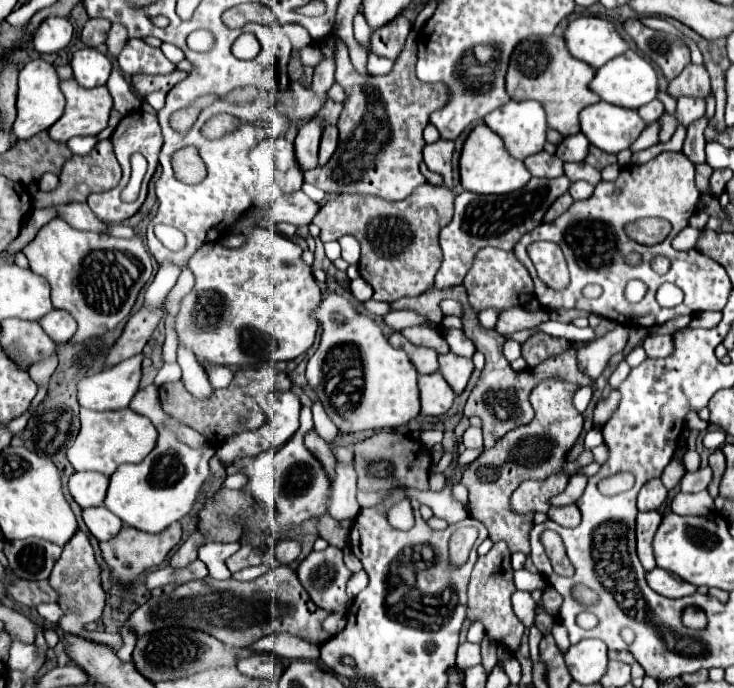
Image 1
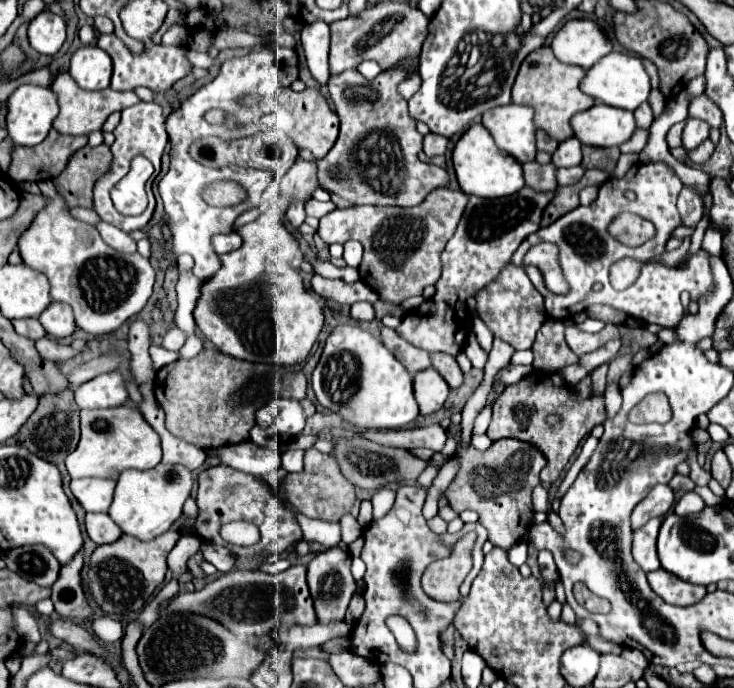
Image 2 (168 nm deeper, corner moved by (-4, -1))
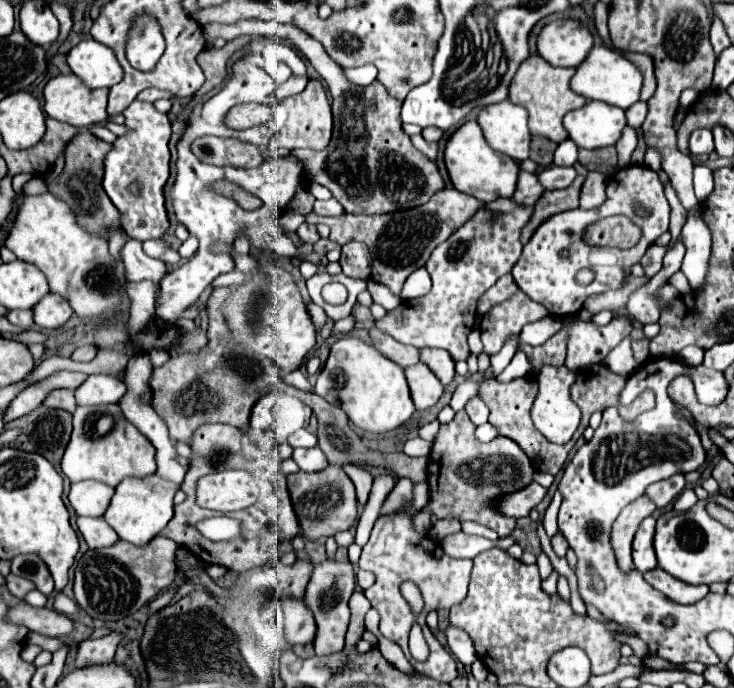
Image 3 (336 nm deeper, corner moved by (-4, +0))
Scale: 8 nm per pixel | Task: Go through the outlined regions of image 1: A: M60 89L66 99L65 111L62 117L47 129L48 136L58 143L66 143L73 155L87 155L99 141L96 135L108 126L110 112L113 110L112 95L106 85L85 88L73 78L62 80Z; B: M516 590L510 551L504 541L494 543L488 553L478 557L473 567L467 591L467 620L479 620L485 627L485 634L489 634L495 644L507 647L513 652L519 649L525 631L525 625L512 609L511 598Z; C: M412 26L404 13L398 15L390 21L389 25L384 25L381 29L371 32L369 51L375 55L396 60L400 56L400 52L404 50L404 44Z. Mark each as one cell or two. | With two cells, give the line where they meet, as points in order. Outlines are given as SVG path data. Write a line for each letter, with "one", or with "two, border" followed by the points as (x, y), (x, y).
A: two, border (95, 136), (73, 136), (66, 143)
B: one
C: one

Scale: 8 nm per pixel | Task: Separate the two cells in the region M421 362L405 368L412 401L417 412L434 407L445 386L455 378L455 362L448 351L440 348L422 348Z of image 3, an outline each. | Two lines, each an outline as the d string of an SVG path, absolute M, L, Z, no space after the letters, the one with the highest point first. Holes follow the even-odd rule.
M422 348L420 351L420 360L438 377L442 386L447 386L455 378L455 362L448 351L440 348Z
M422 362L405 368L405 374L417 412L434 407L445 390L438 377Z

